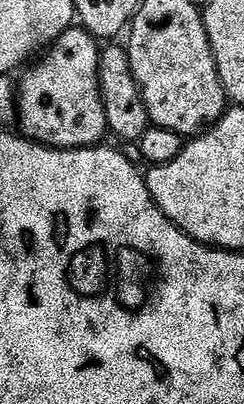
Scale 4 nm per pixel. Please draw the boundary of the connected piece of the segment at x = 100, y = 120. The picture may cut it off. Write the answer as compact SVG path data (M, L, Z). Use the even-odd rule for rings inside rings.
M73 25L57 37L47 52L49 55L37 67L29 66L23 72L24 80L18 83L18 127L32 142L43 143L45 147L59 147L61 151L73 151L75 147L97 146L103 140L100 138L109 134L98 77L101 50L101 44L89 31Z

